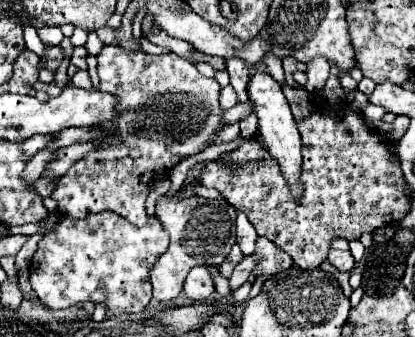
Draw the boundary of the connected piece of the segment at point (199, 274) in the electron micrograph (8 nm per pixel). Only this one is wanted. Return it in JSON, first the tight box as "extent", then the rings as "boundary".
{"extent":[184,266,214,302],"boundary":[[[196,266],[186,276],[184,294],[194,302],[204,302],[214,294],[214,280],[210,276],[210,268]]]}

